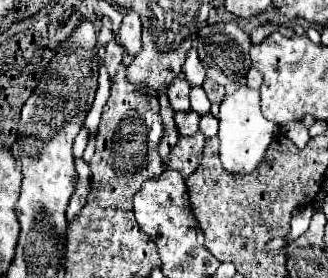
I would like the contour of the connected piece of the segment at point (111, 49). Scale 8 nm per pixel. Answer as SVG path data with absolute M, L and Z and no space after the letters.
M112 39L112 41L104 47L104 67L108 69L110 75L114 75L114 71L116 71L118 65L122 63L122 57L124 57L122 47Z

